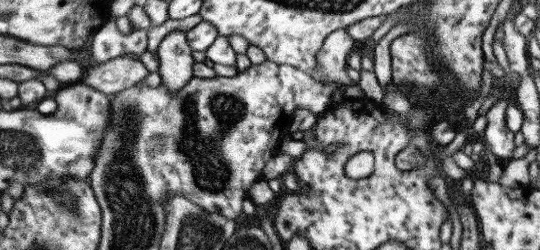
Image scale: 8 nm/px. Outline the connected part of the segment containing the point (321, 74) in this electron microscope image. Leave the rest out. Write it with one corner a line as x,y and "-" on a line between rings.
346,27
333,30
317,54
317,70
311,74
311,79
323,85
333,83
343,87
351,86
353,82
347,74
347,60
353,47
355,39
348,34

